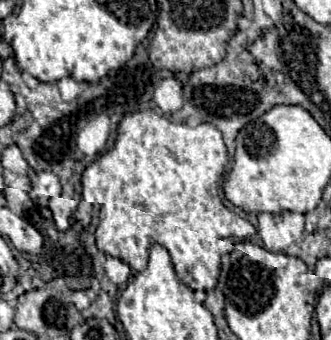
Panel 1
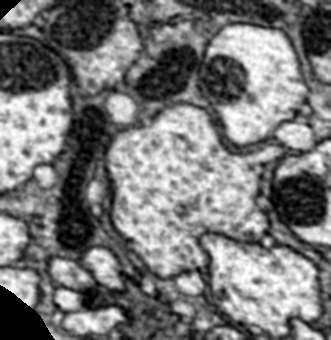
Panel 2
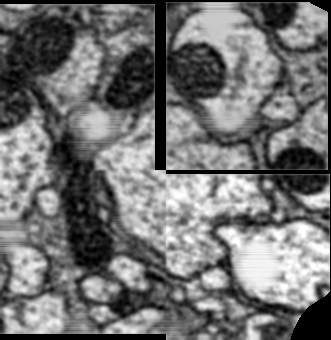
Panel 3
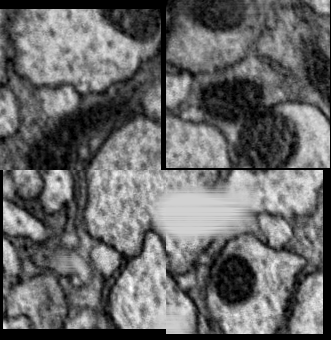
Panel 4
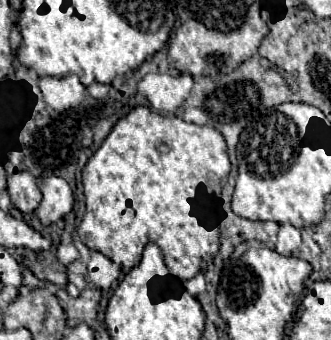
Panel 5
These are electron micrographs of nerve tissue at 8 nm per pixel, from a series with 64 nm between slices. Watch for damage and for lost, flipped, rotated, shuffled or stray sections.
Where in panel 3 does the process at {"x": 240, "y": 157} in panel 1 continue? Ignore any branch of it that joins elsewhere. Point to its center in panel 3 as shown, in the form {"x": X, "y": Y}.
{"x": 223, "y": 60}

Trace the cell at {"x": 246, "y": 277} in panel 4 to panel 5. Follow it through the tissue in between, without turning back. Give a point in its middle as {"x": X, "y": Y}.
{"x": 259, "y": 288}

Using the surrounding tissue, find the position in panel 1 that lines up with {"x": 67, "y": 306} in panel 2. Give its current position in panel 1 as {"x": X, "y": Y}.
{"x": 10, "y": 202}

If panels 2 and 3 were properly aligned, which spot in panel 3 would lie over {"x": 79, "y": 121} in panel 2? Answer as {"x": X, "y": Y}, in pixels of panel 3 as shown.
{"x": 59, "y": 146}

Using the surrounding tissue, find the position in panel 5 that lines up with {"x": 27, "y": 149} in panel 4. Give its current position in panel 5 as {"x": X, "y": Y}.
{"x": 32, "y": 141}

